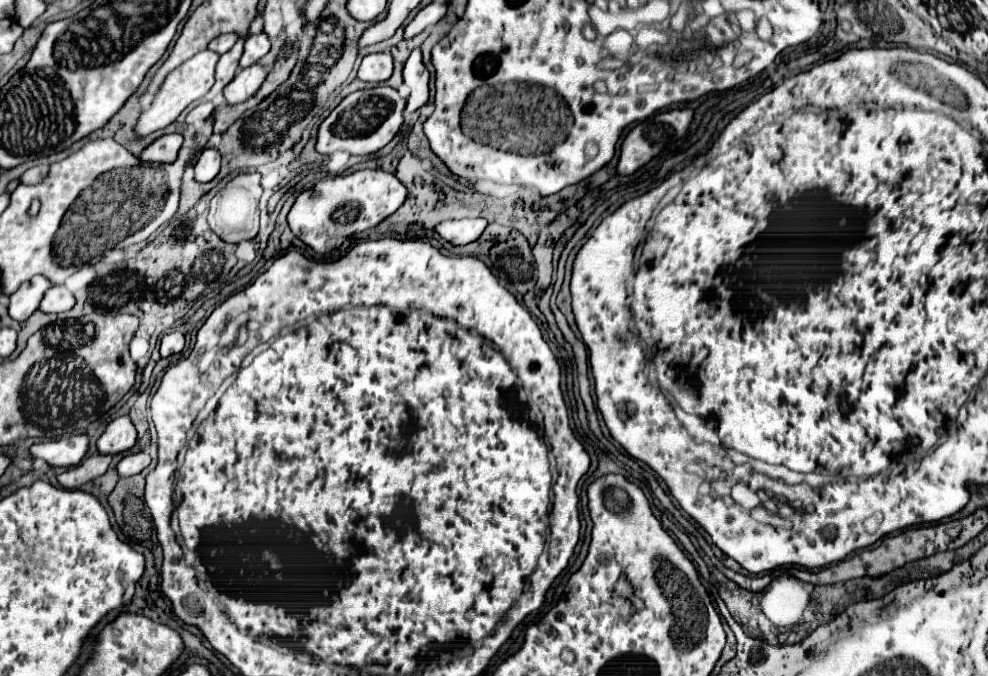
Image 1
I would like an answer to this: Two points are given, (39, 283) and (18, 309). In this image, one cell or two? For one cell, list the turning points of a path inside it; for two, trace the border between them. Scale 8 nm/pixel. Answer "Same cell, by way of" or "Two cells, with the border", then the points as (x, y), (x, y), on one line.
Same cell, by way of (30, 296)

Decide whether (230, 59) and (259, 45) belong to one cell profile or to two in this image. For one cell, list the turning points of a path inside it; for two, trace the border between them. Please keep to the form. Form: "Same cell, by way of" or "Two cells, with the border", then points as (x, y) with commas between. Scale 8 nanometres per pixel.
Two cells, with the border (239, 68), (239, 62), (244, 52), (246, 38)

